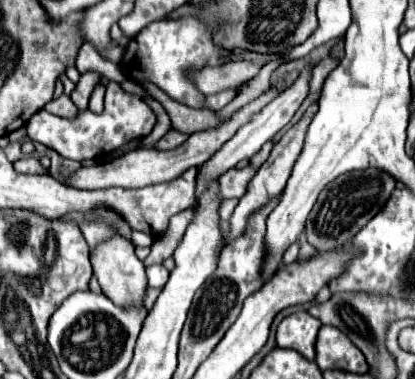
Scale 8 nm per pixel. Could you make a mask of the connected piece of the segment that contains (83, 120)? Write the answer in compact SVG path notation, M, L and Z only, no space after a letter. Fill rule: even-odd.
M109 82L105 94L105 108L101 114L95 114L91 110L79 110L77 116L73 118L61 118L45 110L39 110L27 122L27 136L35 142L45 144L47 148L53 148L63 158L81 162L97 158L103 152L109 154L135 136L147 136L147 132L151 132L153 126L155 126L153 110L145 102L141 102L138 96L125 92L115 82Z

